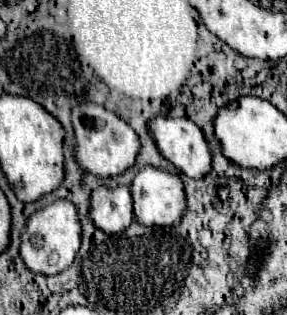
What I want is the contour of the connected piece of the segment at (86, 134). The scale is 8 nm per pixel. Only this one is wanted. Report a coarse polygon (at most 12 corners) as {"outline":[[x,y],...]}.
{"outline":[[95,103],[73,109],[77,161],[97,177],[135,165],[139,137]]}

